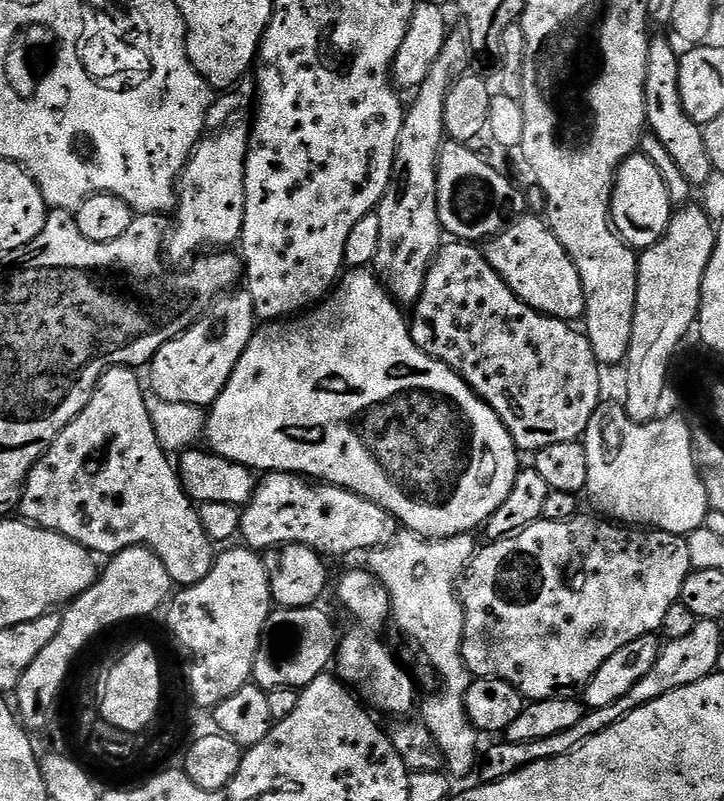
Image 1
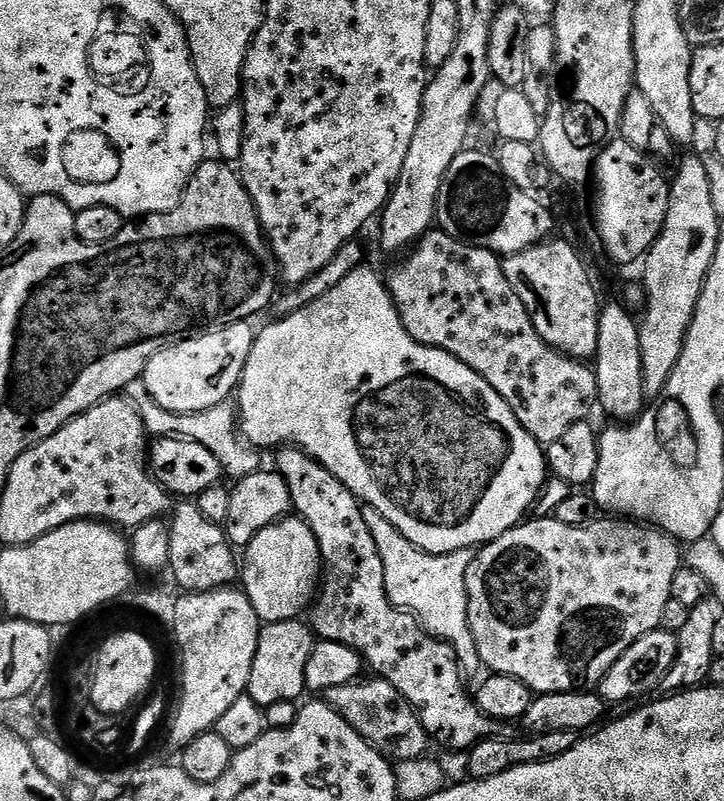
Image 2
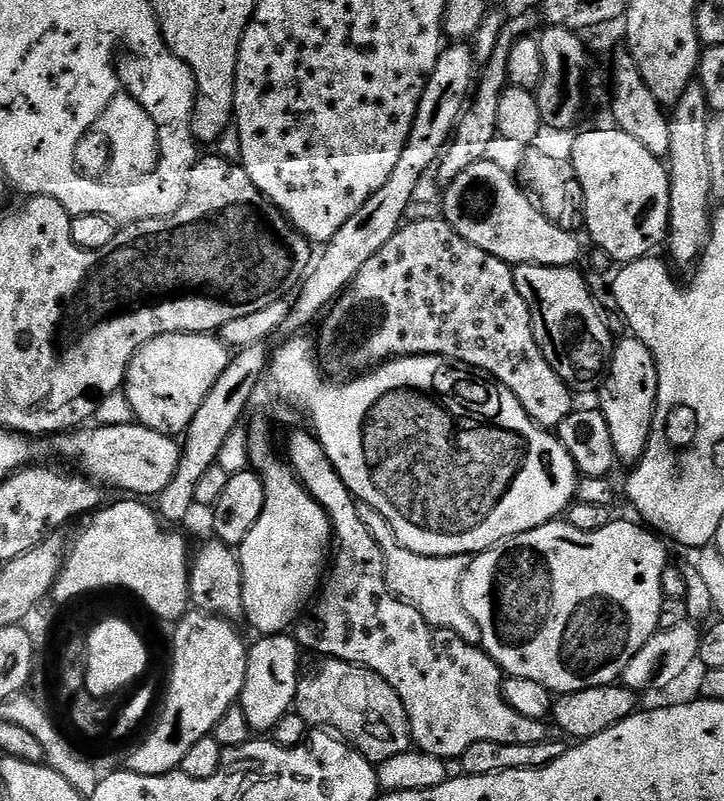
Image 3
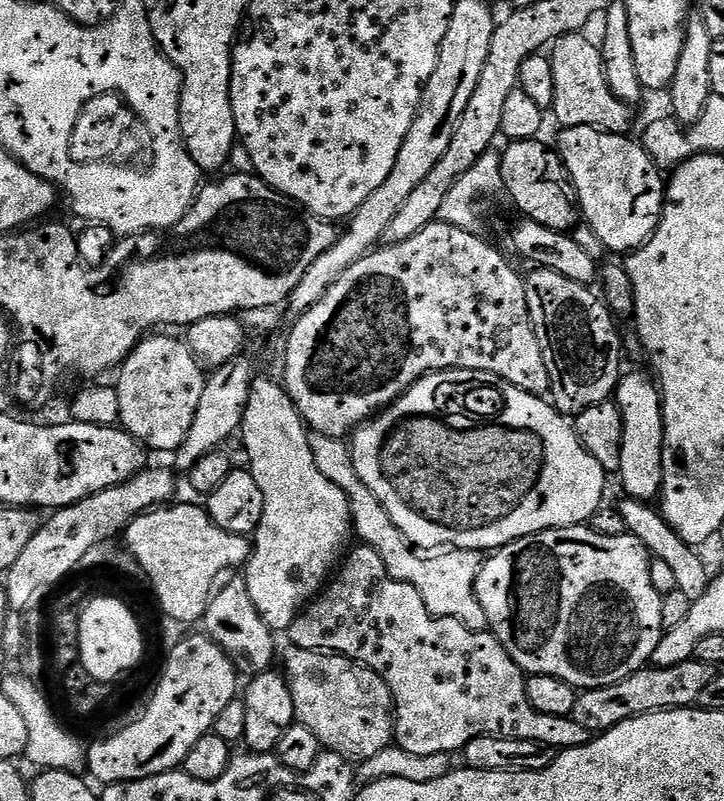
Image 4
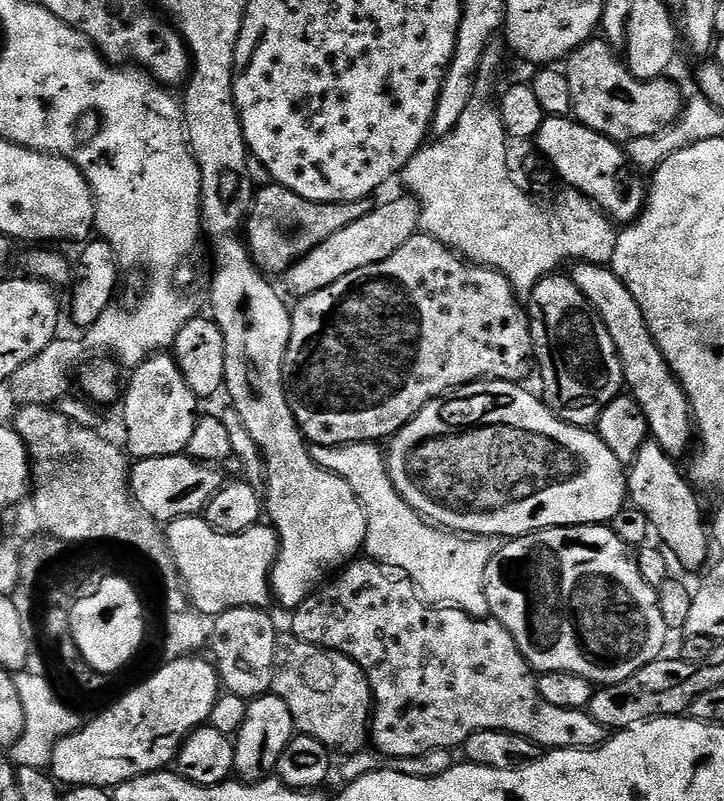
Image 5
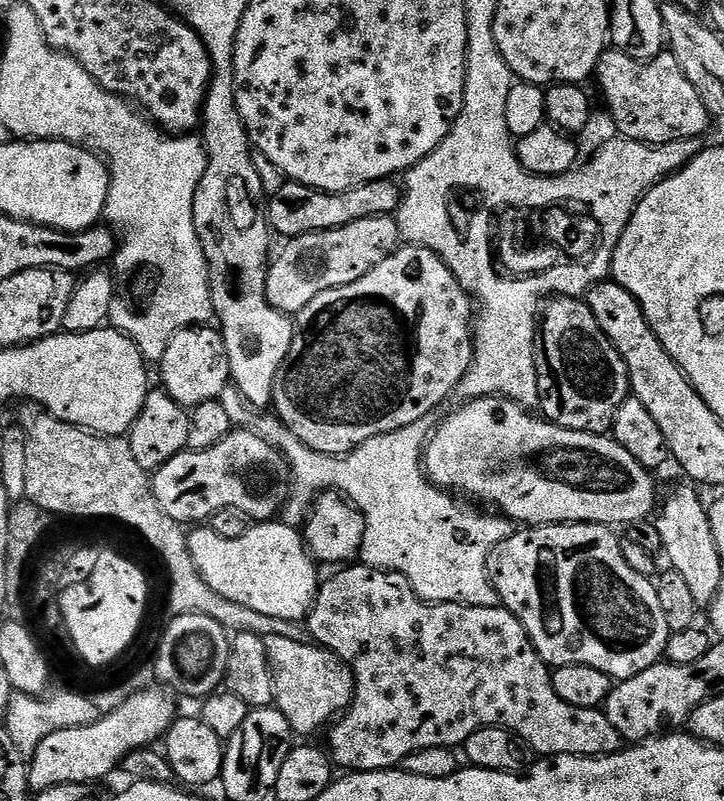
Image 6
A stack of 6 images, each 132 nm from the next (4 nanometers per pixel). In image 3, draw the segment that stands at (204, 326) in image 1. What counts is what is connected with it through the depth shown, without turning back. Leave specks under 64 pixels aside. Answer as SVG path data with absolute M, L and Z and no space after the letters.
M165 332L158 338L146 342L134 354L129 362L124 379L124 392L133 407L135 419L150 430L158 430L158 434L166 434L173 438L187 433L190 422L194 422L194 414L206 402L214 382L222 378L230 359L230 349L220 341L219 335L202 332Z

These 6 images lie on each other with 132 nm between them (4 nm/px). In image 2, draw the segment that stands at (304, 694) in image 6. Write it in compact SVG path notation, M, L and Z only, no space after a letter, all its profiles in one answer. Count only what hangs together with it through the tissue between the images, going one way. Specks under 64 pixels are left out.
M357 678L349 684L334 686L326 692L326 703L334 711L342 714L371 748L377 748L385 756L393 761L419 760L425 755L424 752L430 745L430 738L418 718L418 714L412 709L412 703L390 682L379 678L364 680Z

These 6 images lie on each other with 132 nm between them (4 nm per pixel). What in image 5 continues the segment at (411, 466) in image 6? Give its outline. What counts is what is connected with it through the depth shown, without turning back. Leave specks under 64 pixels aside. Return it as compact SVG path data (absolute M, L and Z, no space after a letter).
M379 443L338 446L314 444L310 451L317 466L342 478L350 490L354 490L366 514L363 551L371 559L384 565L385 569L395 570L411 580L416 585L417 593L433 606L461 608L481 618L489 615L484 579L486 566L490 566L494 551L491 539L441 530L418 515L402 499L398 490L394 490L388 477L386 456Z

